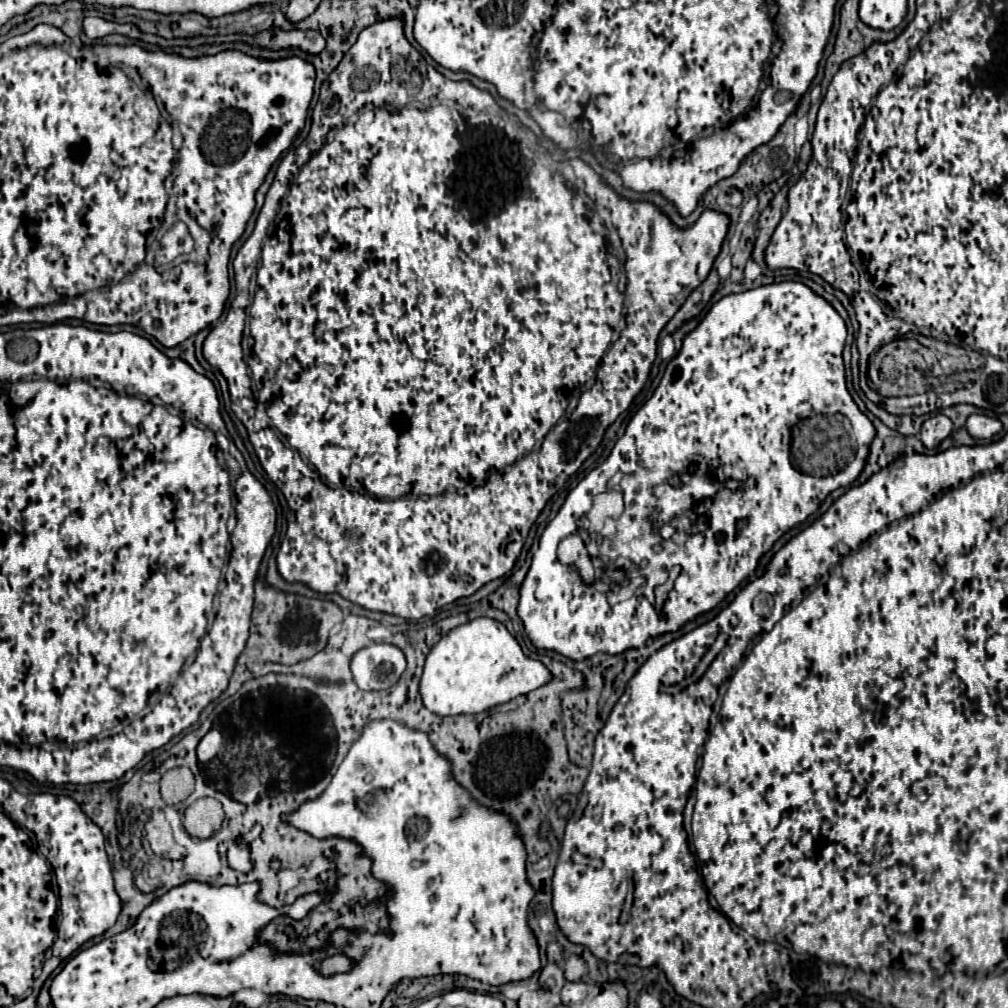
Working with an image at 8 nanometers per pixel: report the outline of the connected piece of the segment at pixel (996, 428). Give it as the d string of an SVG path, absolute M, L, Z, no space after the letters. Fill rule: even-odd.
M972 414L966 420L966 428L970 436L984 440L984 438L992 438L994 434L998 434L1002 430L1002 422L998 418L990 418L984 414Z

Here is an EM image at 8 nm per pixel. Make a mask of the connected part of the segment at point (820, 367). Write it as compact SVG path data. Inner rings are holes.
M800 282L768 284L740 294L728 294L718 300L698 324L698 328L686 336L680 354L676 354L666 366L660 386L654 390L652 398L634 414L624 436L616 442L612 454L568 494L556 518L542 532L540 548L534 554L532 566L522 582L518 602L518 616L522 618L524 630L532 644L536 648L560 652L572 660L584 660L596 652L620 654L628 648L640 648L648 638L651 639L644 646L651 645L655 641L654 636L676 632L688 620L712 610L736 586L752 580L758 558L768 552L784 532L814 514L818 510L818 502L822 502L832 490L854 482L864 468L868 446L876 430L872 422L858 410L856 402L846 390L842 364L844 342L846 324L840 314L824 298L816 296ZM812 414L842 414L842 418L850 418L850 426L854 426L854 442L858 442L854 458L850 458L850 462L846 462L838 474L826 474L826 478L810 478L810 474L798 474L788 458L790 430L794 422L809 418ZM618 470L624 472L624 492L626 500L630 500L624 516L638 516L636 506L650 506L644 510L648 512L644 514L644 522L651 520L656 528L658 522L664 525L657 528L662 538L654 536L654 544L658 540L654 550L658 552L660 546L662 550L658 554L652 552L652 576L648 576L646 586L630 600L610 606L604 592L588 590L578 580L574 570L558 562L556 546L564 536L578 530L578 518L582 518L592 508L594 496L600 494L604 486L608 486L610 478ZM694 472L698 476L685 480L681 488L671 487L678 486L684 474ZM718 532L724 534L722 542L716 542Z

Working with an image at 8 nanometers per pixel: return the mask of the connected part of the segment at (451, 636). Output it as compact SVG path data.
M476 618L452 628L430 648L420 678L420 696L424 706L438 716L478 714L536 690L550 678L548 668L542 662L528 658L502 622Z

